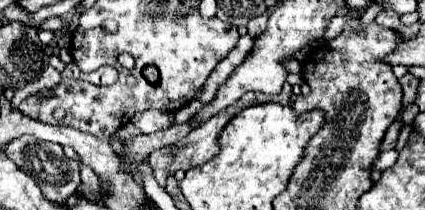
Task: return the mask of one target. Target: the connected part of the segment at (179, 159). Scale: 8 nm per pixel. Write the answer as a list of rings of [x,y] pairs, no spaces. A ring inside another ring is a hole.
[[[287,82],[284,83],[281,94],[275,94],[275,96],[261,94],[261,92],[249,92],[249,94],[245,94],[241,100],[237,100],[233,106],[221,110],[221,114],[217,114],[217,118],[211,118],[209,122],[203,122],[201,126],[197,126],[197,130],[193,130],[193,132],[185,138],[185,142],[177,142],[177,144],[163,146],[163,148],[155,150],[155,152],[149,156],[149,164],[151,164],[153,172],[155,172],[155,180],[157,180],[157,184],[159,184],[161,188],[165,188],[165,180],[167,180],[167,176],[175,174],[175,170],[189,170],[189,168],[193,168],[193,166],[199,166],[199,164],[205,164],[207,160],[211,160],[213,154],[217,154],[217,150],[219,150],[219,144],[217,144],[219,132],[221,132],[223,126],[225,126],[233,116],[237,116],[241,110],[245,110],[245,108],[249,108],[249,106],[255,106],[255,104],[265,104],[265,102],[289,104],[292,94],[292,86]]]

